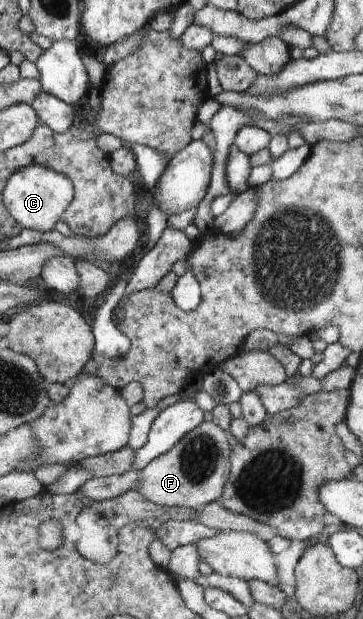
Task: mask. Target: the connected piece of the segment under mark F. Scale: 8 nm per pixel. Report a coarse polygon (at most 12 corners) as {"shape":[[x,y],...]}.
{"shape":[[204,421],[140,471],[136,493],[194,511],[221,500],[228,435]]}

